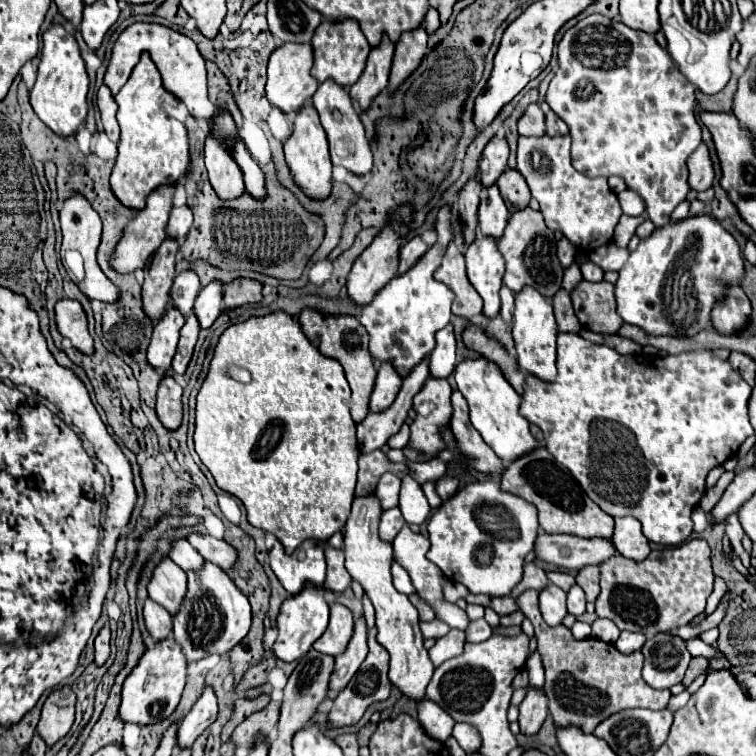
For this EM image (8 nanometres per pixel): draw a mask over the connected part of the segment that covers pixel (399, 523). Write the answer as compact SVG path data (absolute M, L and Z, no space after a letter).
M391 507L391 509L383 511L381 523L379 523L381 539L393 541L393 535L397 535L397 531L401 531L403 525L405 525L405 519L403 519L403 513L399 507Z

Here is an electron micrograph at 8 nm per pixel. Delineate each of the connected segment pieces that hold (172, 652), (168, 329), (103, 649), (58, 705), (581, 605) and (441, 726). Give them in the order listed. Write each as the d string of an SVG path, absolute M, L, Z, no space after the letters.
M173 637L157 643L153 649L147 649L145 655L141 657L141 663L123 683L119 717L125 723L135 723L141 727L167 719L175 711L181 699L185 687L185 675L187 675L187 661L181 647L177 647L177 643L173 641Z
M169 305L167 313L155 325L151 345L147 349L147 361L155 369L167 371L171 367L171 359L175 355L175 349L179 343L179 331L183 323L185 323L185 317L177 311L177 307Z
M105 625L97 639L95 639L95 665L103 665L107 659L109 659L109 637L111 637L111 631L109 631L109 625Z
M69 685L51 693L43 705L41 719L37 725L37 733L43 737L47 747L53 747L59 739L63 739L75 719L75 693Z
M573 585L569 589L569 593L567 593L567 609L569 609L569 613L579 617L581 613L585 613L585 603L587 603L585 601L585 591L581 587Z
M421 699L417 701L417 717L421 721L421 725L429 731L429 735L433 735L435 739L445 741L451 731L453 731L453 717L449 717L447 711L443 711L435 701L431 699Z

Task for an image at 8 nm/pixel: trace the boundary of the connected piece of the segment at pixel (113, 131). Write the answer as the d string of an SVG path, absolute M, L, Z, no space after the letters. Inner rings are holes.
M101 85L99 91L97 91L97 107L101 111L101 123L103 123L103 129L105 129L107 137L113 143L117 143L119 141L119 125L117 125L117 119L115 119L117 105L113 101L113 93L105 85Z

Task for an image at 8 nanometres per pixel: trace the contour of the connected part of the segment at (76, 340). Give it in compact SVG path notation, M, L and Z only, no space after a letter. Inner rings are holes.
M61 299L55 305L55 319L57 319L57 329L63 337L71 339L73 347L77 347L85 355L93 355L93 337L89 335L87 329L87 315L81 307L79 301L73 299Z

